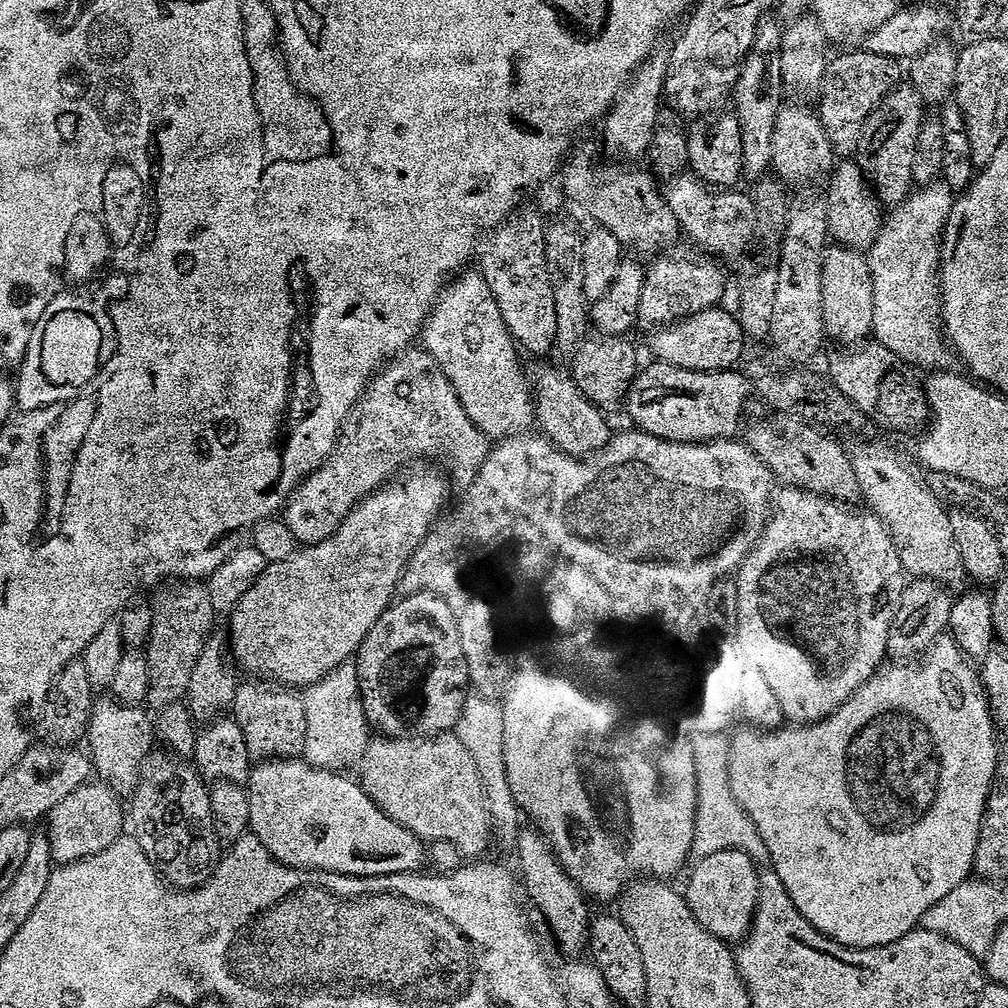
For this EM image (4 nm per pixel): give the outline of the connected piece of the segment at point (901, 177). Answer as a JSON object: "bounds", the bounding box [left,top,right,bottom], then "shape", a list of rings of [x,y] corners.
{"bounds":[858,82,926,206],"shape":[[[904,82],[880,103],[878,110],[874,110],[866,122],[858,163],[867,174],[877,198],[885,206],[905,204],[914,191],[914,154],[925,117],[926,103],[922,94],[911,83]]]}

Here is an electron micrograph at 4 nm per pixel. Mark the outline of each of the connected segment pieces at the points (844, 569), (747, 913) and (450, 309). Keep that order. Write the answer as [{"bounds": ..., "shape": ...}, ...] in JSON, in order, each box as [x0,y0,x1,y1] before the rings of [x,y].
[{"bounds":[738,488,906,726],"shape":[[[785,488],[759,544],[738,570],[738,635],[750,642],[751,663],[766,674],[778,693],[785,717],[803,726],[833,716],[859,688],[876,677],[888,656],[890,626],[900,609],[906,573],[888,527],[871,511],[855,512],[847,503],[817,492]]]},{"bounds":[684,851,760,943],"shape":[[[719,851],[717,854],[701,857],[692,872],[684,897],[687,900],[699,924],[714,934],[715,937],[730,943],[739,943],[752,928],[753,918],[756,917],[758,898],[760,897],[760,870],[756,868],[755,857],[744,851]]]},{"bounds":[422,270,537,440],"shape":[[[465,270],[447,285],[446,291],[437,302],[436,308],[428,315],[422,333],[423,347],[446,370],[446,378],[454,386],[459,401],[462,402],[467,416],[492,440],[508,439],[511,436],[527,433],[537,423],[534,388],[530,376],[524,373],[520,361],[521,349],[511,335],[503,320],[502,310],[480,270]]]}]

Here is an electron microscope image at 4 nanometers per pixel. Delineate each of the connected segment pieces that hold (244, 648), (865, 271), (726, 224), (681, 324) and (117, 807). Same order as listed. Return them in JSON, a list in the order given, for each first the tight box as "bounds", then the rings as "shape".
[{"bounds":[230,462,449,690],"shape":[[[436,462],[413,463],[399,478],[393,479],[391,482],[385,484],[379,492],[375,492],[373,496],[368,496],[360,504],[357,504],[356,509],[346,517],[343,526],[337,530],[335,536],[328,537],[328,540],[321,544],[301,547],[298,552],[285,561],[269,563],[268,568],[262,576],[254,582],[252,588],[242,597],[239,604],[237,604],[231,613],[231,616],[233,616],[230,643],[232,652],[236,655],[239,667],[243,671],[245,668],[248,674],[251,674],[253,677],[263,678],[273,682],[287,682],[297,689],[304,690],[309,685],[319,683],[320,680],[330,675],[334,669],[349,663],[359,653],[362,642],[370,634],[370,630],[374,630],[378,618],[382,618],[384,611],[392,607],[394,597],[398,592],[398,585],[404,576],[404,571],[407,569],[409,562],[411,562],[412,555],[418,550],[423,540],[427,538],[429,532],[431,532],[437,521],[441,519],[442,513],[444,512],[442,510],[444,503],[448,500],[449,477],[446,475],[445,469],[443,467],[440,469],[439,466],[441,467]]]},{"bounds":[822,246,874,346],"shape":[[[843,246],[829,247],[824,256],[824,270],[822,272],[822,310],[824,321],[828,327],[831,339],[841,340],[844,346],[859,346],[873,335],[874,326],[874,278],[868,265],[865,253],[856,252],[853,248]]]},{"bounds":[666,174,758,260],"shape":[[[691,174],[677,176],[671,181],[672,184],[666,188],[666,199],[670,210],[674,210],[674,218],[678,218],[680,227],[685,237],[689,236],[689,241],[695,242],[703,251],[716,258],[725,258],[736,260],[748,248],[748,232],[756,228],[756,218],[758,219],[758,209],[754,203],[753,197],[748,196],[741,190],[717,190]]]},{"bounds":[652,306,746,372],"shape":[[[724,306],[702,314],[683,317],[679,322],[661,327],[652,336],[652,352],[662,364],[678,366],[691,372],[726,372],[740,364],[746,335],[741,321]]]},{"bounds":[46,782,126,865],"shape":[[[89,782],[83,784],[74,794],[69,794],[60,805],[54,806],[54,810],[46,818],[46,835],[50,838],[53,861],[57,865],[77,864],[79,860],[89,860],[92,856],[102,854],[110,850],[125,835],[124,820],[126,824],[126,804],[117,792],[109,784],[103,782]]]}]

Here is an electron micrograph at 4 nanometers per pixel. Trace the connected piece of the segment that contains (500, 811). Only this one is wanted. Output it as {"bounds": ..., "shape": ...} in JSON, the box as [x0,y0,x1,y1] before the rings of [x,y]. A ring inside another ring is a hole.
{"bounds":[458,694,522,834],"shape":[[[492,694],[469,695],[464,714],[458,725],[458,735],[466,750],[482,774],[484,788],[488,791],[488,807],[492,809],[495,827],[504,832],[516,834],[522,827],[522,809],[516,804],[514,790],[510,786],[510,774],[506,770],[506,718],[504,706]],[[480,695],[480,696],[476,696]]]}

